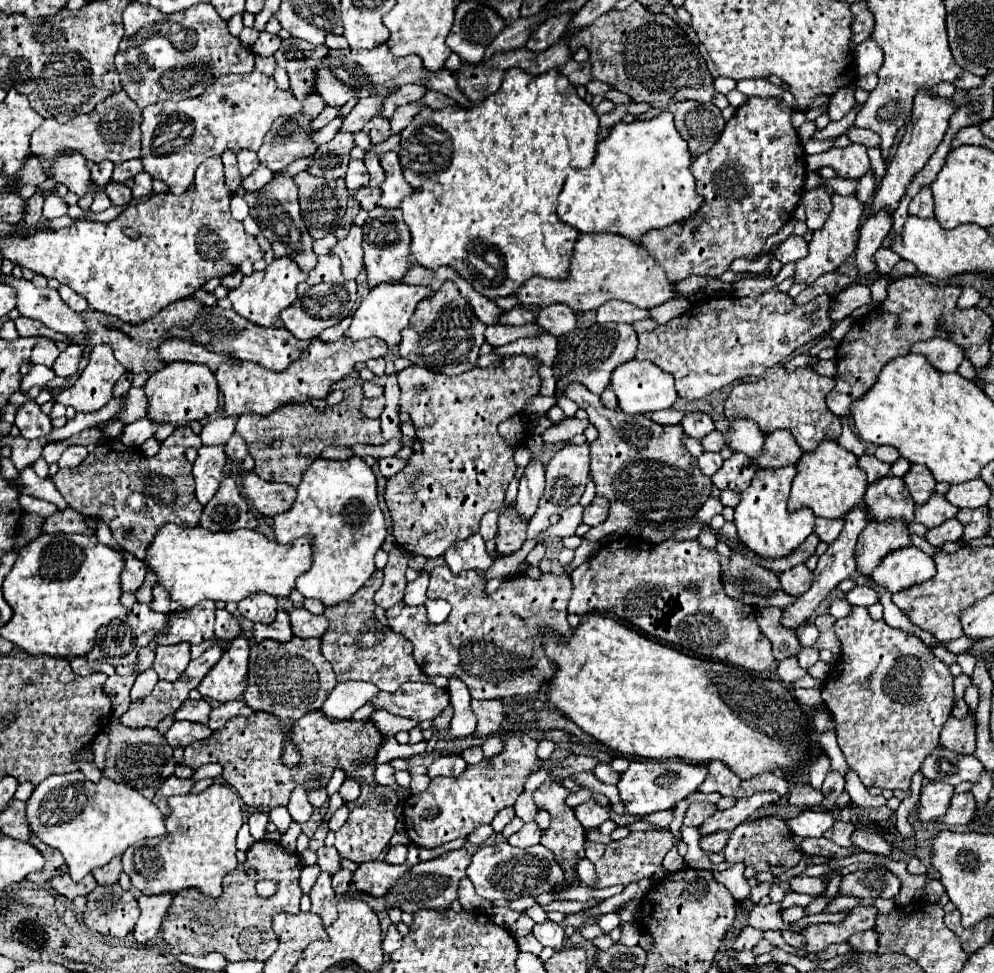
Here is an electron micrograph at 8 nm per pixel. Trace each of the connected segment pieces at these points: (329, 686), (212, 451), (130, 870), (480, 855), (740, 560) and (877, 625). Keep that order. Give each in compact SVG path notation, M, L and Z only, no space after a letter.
M291 638L281 644L275 640L263 640L251 646L249 654L249 682L243 692L243 700L253 710L275 714L283 726L295 724L303 714L319 710L327 700L329 692L337 686L331 664L323 658L319 638Z
M201 446L199 458L193 464L193 478L197 486L197 500L205 506L217 492L221 480L225 478L223 466L227 462L223 446Z
M209 786L201 794L171 796L167 834L145 844L135 844L123 854L123 872L143 894L177 894L195 888L205 896L219 898L223 878L237 868L235 838L243 826L239 796L227 786Z
M507 842L495 846L483 846L473 854L467 876L473 882L477 894L489 902L495 900L515 900L519 896L537 896L549 892L553 886L563 882L563 870L555 862L555 856L545 846L537 844L527 850L513 848Z
M725 522L725 526L719 530L719 534L723 534L723 538L727 538L727 544L731 546L731 560L729 560L729 568L721 570L721 582L723 582L723 588L725 588L725 594L729 594L729 598L735 598L735 600L741 600L753 608L767 608L767 606L777 606L777 608L785 608L789 604L795 602L793 596L789 596L785 590L781 590L779 586L779 578L775 572L763 568L761 564L749 560L747 556L739 554L741 550L741 544L739 544L739 538L735 534L735 524L733 522Z
M853 606L853 612L847 616L847 618L841 618L835 622L835 632L839 634L839 640L843 644L843 654L841 654L841 660L839 664L835 664L833 672L827 676L825 680L825 688L821 692L821 698L823 702L827 704L833 720L835 720L835 732L837 732L837 742L839 742L839 748L843 750L845 754L845 760L849 764L849 768L853 772L857 772L857 776L861 778L861 782L869 788L869 786L879 786L879 788L889 788L889 790L907 790L911 786L911 776L921 768L923 764L923 758L927 758L925 754L933 752L935 750L935 742L939 742L939 732L943 728L943 724L947 722L947 718L951 716L951 710L953 710L953 676L949 672L949 668L939 662L933 654L931 654L931 648L925 646L917 636L913 634L907 634L903 630L893 630L891 626L887 626L883 620L873 620L867 612L867 608L863 606Z

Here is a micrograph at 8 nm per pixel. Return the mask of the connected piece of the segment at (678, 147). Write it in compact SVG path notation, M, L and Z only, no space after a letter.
M661 112L659 116L643 122L639 120L631 124L619 122L613 126L611 134L599 142L593 166L585 170L575 170L567 176L565 186L559 194L557 214L565 224L577 228L583 234L611 232L637 242L649 230L683 222L699 210L699 206L703 204L703 196L695 192L695 178L689 166L691 166L691 154L687 142L675 130L671 112Z

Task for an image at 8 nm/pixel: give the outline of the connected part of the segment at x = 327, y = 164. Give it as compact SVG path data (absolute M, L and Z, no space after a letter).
M337 132L337 136L319 146L317 154L313 156L313 162L307 166L307 172L311 176L321 176L329 180L345 178L347 164L349 164L349 152L355 146L353 134L349 132Z

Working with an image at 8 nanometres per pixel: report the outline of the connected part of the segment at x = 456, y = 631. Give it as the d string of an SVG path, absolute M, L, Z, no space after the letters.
M437 566L430 573L427 597L447 600L453 606L445 622L433 624L423 604L407 606L399 602L387 610L389 628L413 644L413 658L425 676L461 678L471 696L479 700L501 700L547 690L547 682L555 674L555 664L549 662L537 634L547 630L563 640L571 636L567 622L571 578L567 574L543 574L541 580L517 574L503 580L501 588L487 596L481 572L471 570L453 576L447 566Z

